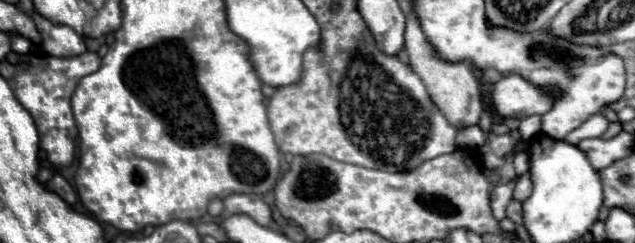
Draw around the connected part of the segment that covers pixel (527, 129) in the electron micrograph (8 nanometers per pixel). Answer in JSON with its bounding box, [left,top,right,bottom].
[518,114,542,140]

